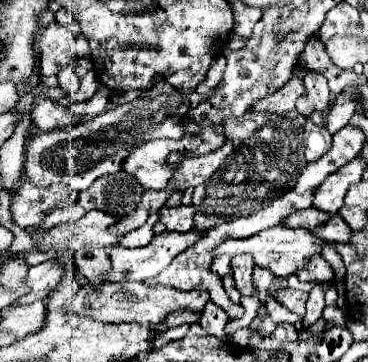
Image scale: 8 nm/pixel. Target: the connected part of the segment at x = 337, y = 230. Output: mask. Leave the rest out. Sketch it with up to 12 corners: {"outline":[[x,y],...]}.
{"outline":[[340,215],[312,233],[324,241],[348,243],[352,229]]}

